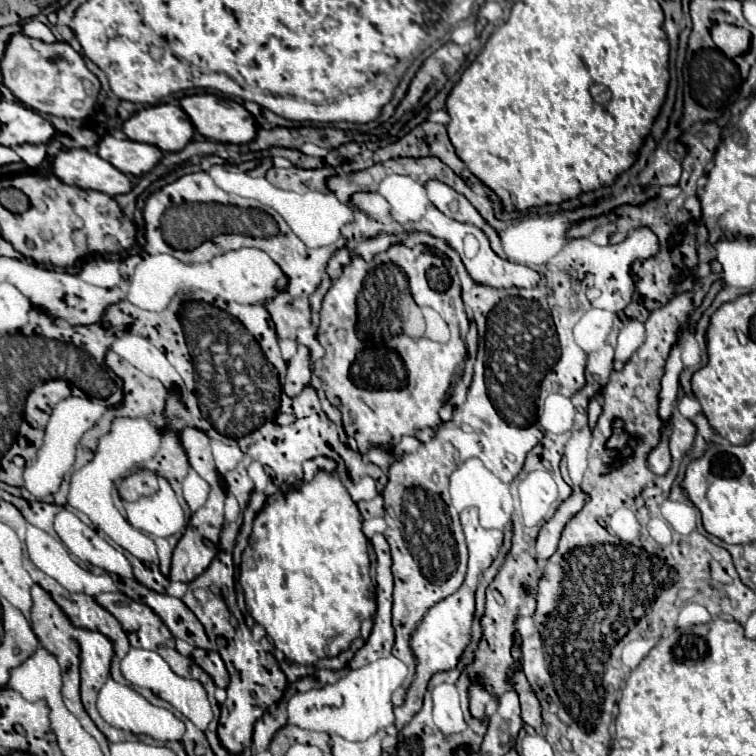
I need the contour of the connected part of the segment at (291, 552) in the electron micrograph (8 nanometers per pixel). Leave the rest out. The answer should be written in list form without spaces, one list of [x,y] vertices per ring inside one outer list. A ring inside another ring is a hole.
[[[318,470],[310,482],[300,482],[294,492],[266,504],[258,512],[248,546],[242,552],[240,584],[248,612],[264,626],[288,662],[314,664],[318,658],[338,656],[360,636],[360,624],[376,612],[376,594],[370,576],[368,540],[362,532],[362,516],[340,478],[332,472]]]

